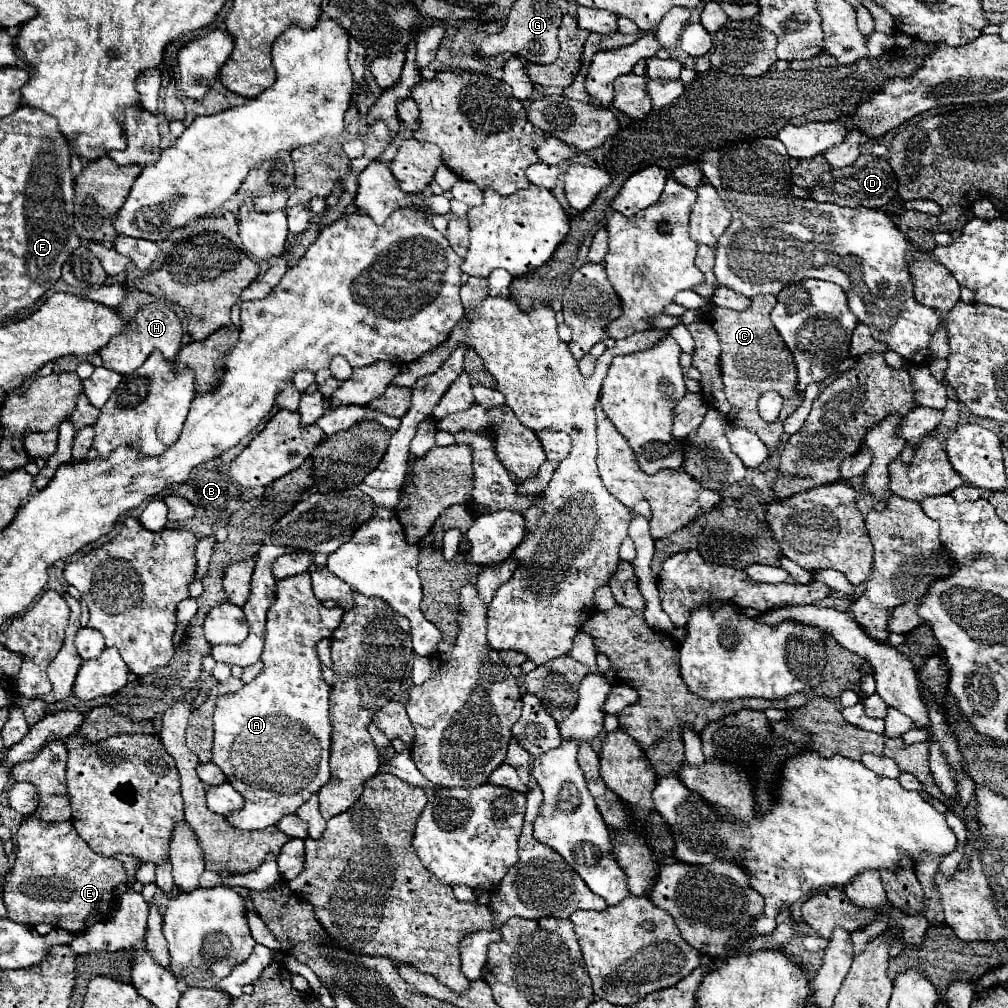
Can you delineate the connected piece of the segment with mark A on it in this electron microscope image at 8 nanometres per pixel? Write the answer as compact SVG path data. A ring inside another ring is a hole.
M300 573L300 575L294 575L294 577L286 577L286 579L280 579L276 583L276 601L274 605L268 609L268 621L266 621L266 643L264 643L264 653L262 653L262 661L264 661L264 669L262 673L248 685L244 685L238 693L230 693L230 695L222 695L218 701L216 701L216 709L214 709L214 745L212 745L212 761L224 771L224 775L228 777L228 783L244 797L246 805L242 811L238 813L232 813L228 815L226 819L238 827L238 829L266 829L268 825L276 825L282 817L286 815L292 815L296 813L296 809L310 799L312 793L316 793L322 785L326 785L330 781L330 769L328 769L328 757L330 757L330 721L328 721L328 693L330 693L330 685L324 681L322 677L322 671L320 671L320 659L316 655L316 643L324 637L332 637L336 625L340 625L342 621L342 611L340 607L334 607L334 609L326 609L324 603L312 593L312 579L308 577L308 573Z

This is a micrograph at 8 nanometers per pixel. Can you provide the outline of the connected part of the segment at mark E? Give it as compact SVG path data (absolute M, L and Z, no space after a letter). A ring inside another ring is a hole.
M28 817L18 827L16 839L18 839L16 861L4 881L4 905L8 909L10 919L16 923L28 927L36 927L38 923L52 923L54 927L66 929L70 933L80 933L90 925L98 923L100 915L106 915L110 911L110 907L116 903L116 899L112 897L112 889L118 883L124 883L124 879L128 879L126 867L120 865L118 859L96 855L88 847L88 843L72 829L72 821L48 823L36 817Z

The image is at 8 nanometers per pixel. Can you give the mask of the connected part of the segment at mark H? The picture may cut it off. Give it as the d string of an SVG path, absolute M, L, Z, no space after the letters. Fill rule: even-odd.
M150 303L148 307L138 311L136 319L130 321L126 333L116 335L108 341L108 345L100 351L100 357L102 357L102 365L106 369L112 369L120 375L130 375L148 359L148 355L152 351L156 351L156 349L162 351L164 359L170 363L170 361L174 361L180 347L182 347L182 327L180 327L178 315L166 305Z

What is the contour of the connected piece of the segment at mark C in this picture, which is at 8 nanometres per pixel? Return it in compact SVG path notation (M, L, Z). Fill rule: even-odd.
M758 295L752 297L752 307L746 311L732 311L716 305L710 307L712 327L716 329L722 343L720 369L724 375L724 393L732 405L726 419L730 425L756 433L770 449L778 447L778 437L784 433L782 421L792 415L804 401L804 393L796 393L796 363L792 361L792 353L770 321L770 311L774 305L774 295ZM770 389L784 397L784 409L776 423L764 423L756 413L758 397Z

